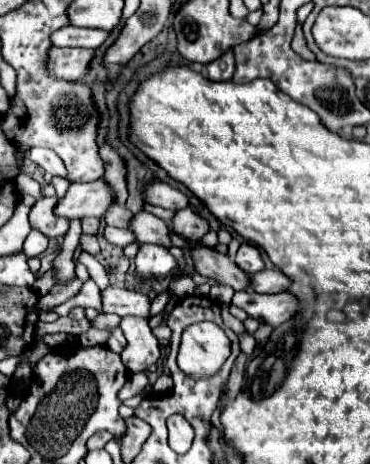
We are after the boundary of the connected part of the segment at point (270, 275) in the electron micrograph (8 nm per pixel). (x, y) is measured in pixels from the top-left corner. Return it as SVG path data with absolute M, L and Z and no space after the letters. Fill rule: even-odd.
M261 270L257 274L251 274L251 290L261 294L275 294L281 290L289 290L289 280L283 278L279 270Z

